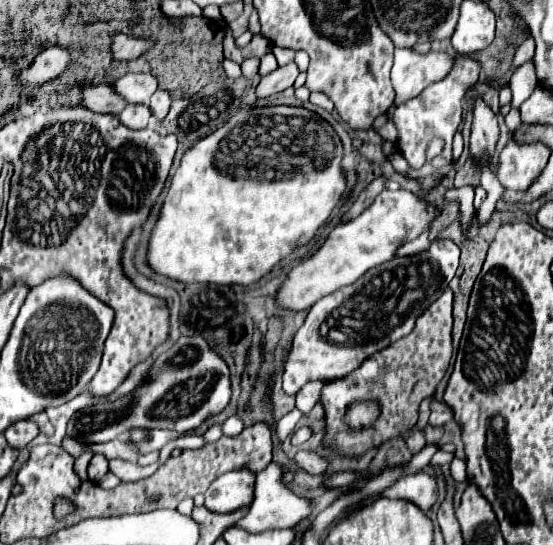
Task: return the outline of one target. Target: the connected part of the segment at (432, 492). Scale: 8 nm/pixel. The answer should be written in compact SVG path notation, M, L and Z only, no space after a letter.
M420 471L416 475L402 477L400 481L394 483L394 487L388 487L382 495L390 497L390 499L400 497L400 499L412 501L422 511L428 511L432 507L432 503L438 499L438 483L432 475Z

